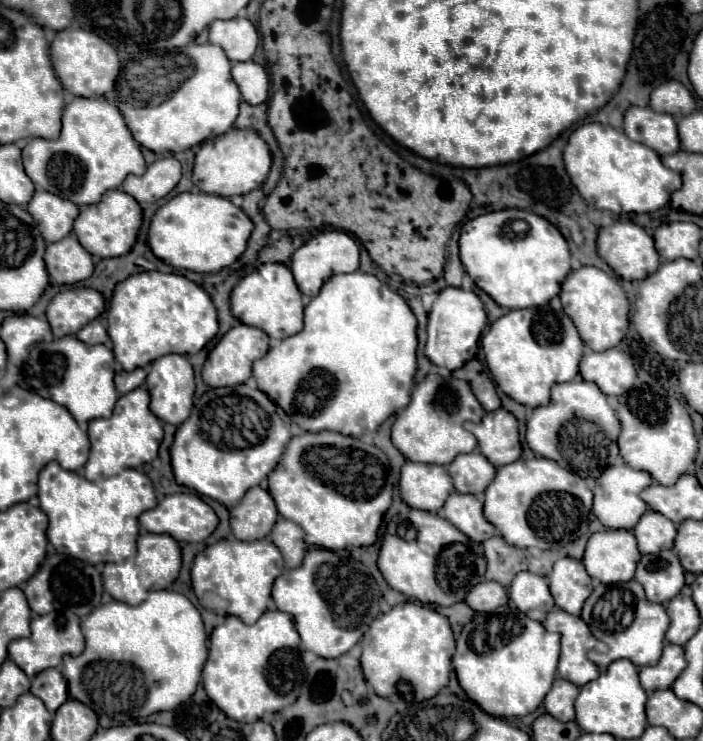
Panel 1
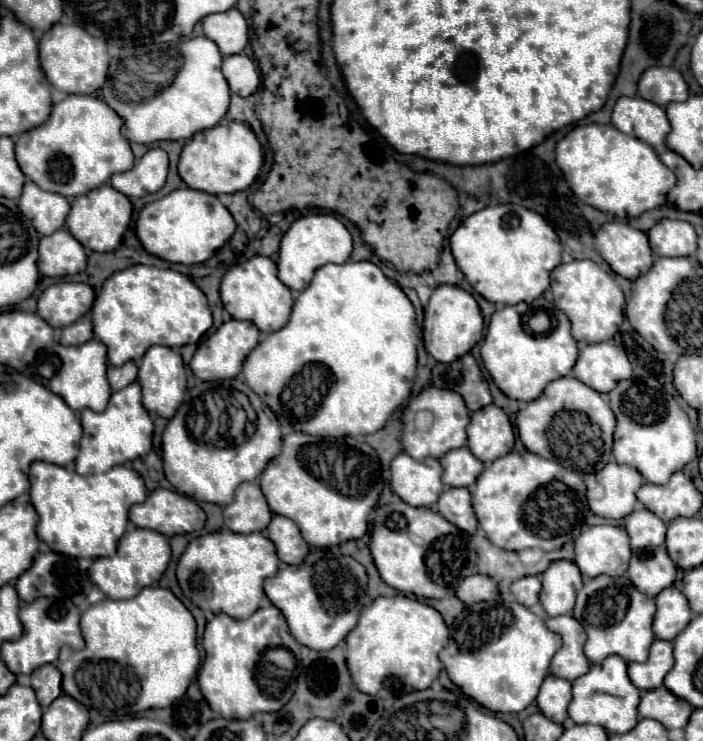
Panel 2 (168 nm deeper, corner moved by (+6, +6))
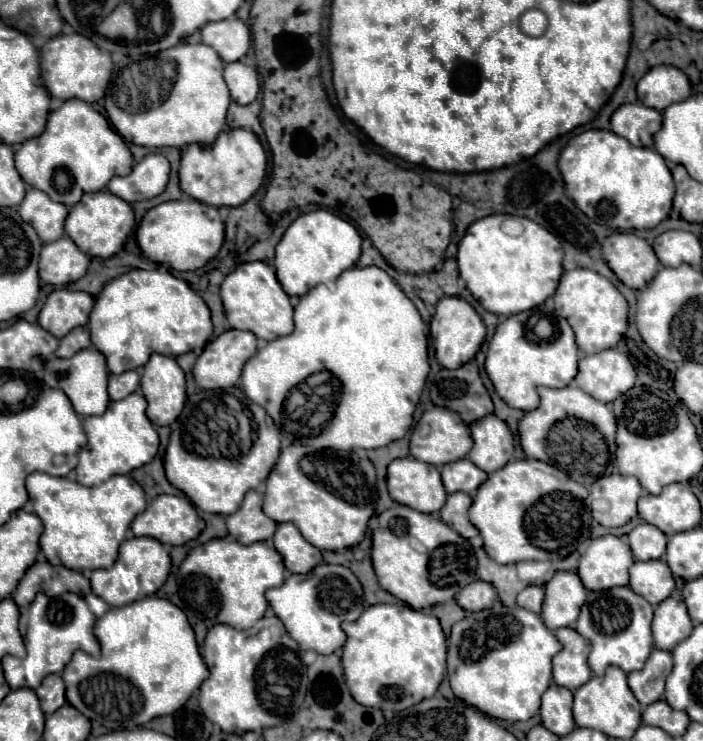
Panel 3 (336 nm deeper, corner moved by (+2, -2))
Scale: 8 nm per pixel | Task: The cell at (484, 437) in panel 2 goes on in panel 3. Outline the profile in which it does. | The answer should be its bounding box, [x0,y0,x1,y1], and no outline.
[468,414,514,472]

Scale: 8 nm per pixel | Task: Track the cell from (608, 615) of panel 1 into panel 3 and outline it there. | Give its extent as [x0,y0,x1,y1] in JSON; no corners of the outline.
[576,586,652,676]

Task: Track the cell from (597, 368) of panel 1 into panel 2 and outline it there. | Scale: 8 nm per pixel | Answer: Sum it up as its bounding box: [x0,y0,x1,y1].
[572,342,632,392]

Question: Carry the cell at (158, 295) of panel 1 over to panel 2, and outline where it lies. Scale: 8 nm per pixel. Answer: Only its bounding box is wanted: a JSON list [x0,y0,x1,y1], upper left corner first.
[92,266,212,366]

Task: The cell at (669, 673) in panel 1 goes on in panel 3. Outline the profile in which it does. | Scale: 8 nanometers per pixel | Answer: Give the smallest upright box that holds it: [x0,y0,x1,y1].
[628,648,672,706]

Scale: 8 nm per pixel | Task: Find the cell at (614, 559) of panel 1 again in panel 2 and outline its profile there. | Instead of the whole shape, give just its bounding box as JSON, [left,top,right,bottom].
[576,526,630,576]

